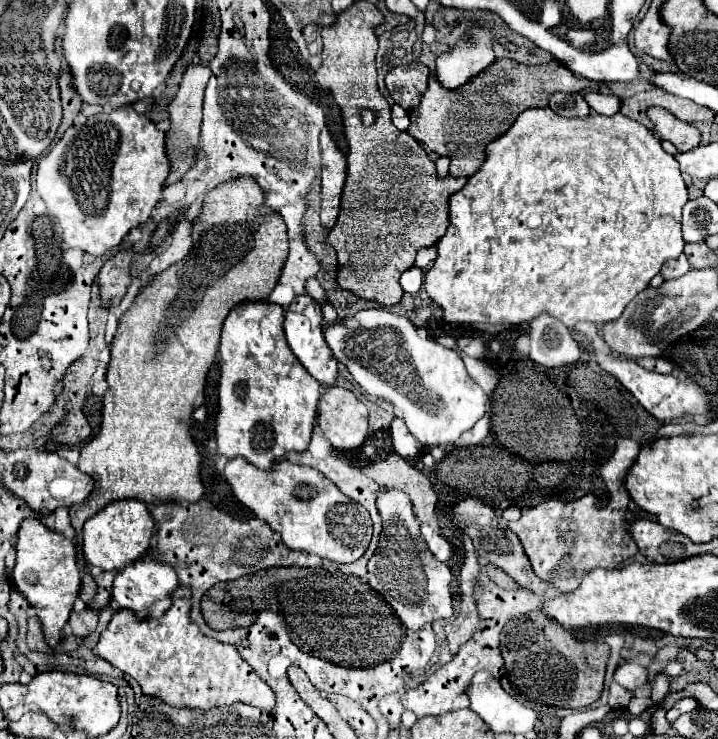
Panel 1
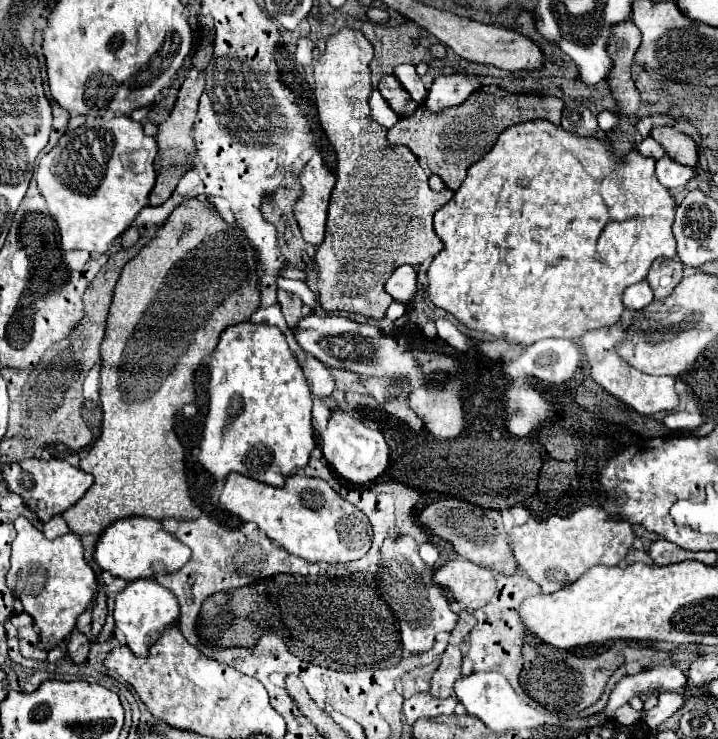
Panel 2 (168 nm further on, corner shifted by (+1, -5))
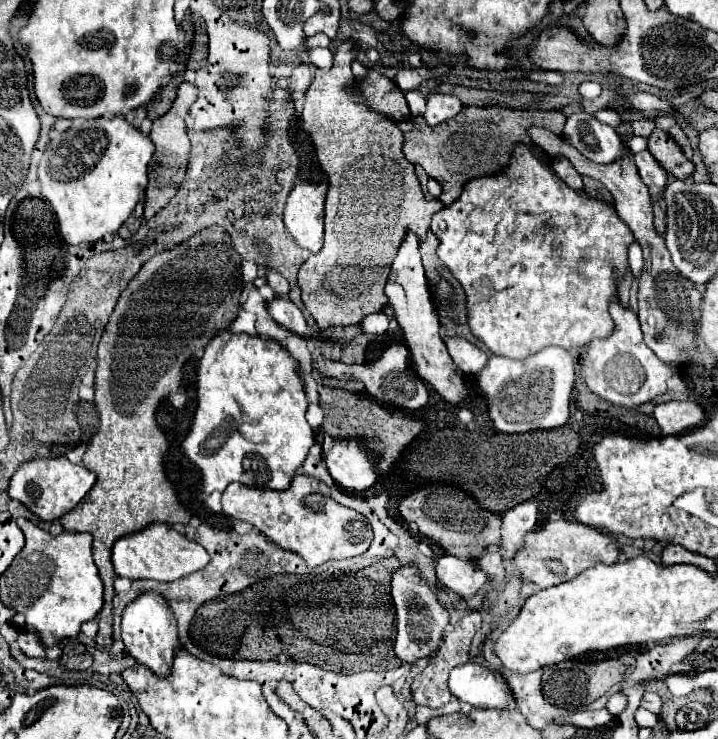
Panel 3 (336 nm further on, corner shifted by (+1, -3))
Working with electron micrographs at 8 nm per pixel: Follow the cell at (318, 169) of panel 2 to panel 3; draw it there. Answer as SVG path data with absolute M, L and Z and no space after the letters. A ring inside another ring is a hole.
M300 180L284 206L284 226L300 248L318 252L324 232L326 184Z

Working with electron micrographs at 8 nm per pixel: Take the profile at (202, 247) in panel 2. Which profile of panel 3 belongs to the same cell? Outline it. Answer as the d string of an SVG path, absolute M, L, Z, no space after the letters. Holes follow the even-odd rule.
M218 226L206 228L194 234L192 238L188 238L186 242L174 246L172 250L160 252L154 258L150 258L118 298L118 304L98 344L94 404L100 418L100 426L98 426L98 432L92 436L84 454L84 466L96 474L96 484L70 514L64 514L60 518L60 524L64 526L66 532L90 532L94 536L94 560L100 570L100 578L104 582L104 608L100 612L100 620L98 620L100 630L96 634L98 646L112 644L112 620L114 620L112 598L114 598L114 580L116 580L116 572L110 560L112 544L118 538L140 532L154 522L188 524L190 520L190 514L178 502L176 492L164 474L162 460L170 444L164 432L158 430L156 408L160 398L178 392L180 380L182 380L182 364L198 348L204 348L218 330L226 328L236 318L236 312L240 308L240 294L242 294L240 274L234 268L234 260L220 256L218 250L224 246L224 242L218 240L220 234L226 234L226 232Z

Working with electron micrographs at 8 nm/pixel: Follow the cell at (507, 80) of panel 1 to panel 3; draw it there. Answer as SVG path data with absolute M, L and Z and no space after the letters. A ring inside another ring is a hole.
M462 108L454 122L444 122L430 130L424 118L406 118L396 122L404 134L404 154L412 164L420 164L430 178L442 186L440 202L450 206L462 194L462 188L472 178L502 172L512 158L516 144L530 146L526 130L530 126L544 126L556 136L562 136L566 116L558 110L508 110L508 108Z

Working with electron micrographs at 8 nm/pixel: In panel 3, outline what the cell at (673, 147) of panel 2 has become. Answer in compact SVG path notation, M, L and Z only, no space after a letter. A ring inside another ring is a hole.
M654 130L648 136L648 152L672 178L684 180L694 172L694 164L682 154L682 150L666 132Z

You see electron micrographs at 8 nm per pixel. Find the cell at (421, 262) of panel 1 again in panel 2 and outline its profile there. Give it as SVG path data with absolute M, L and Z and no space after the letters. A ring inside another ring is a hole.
M408 264L402 268L396 268L394 274L386 282L386 292L394 300L404 302L406 306L412 304L412 298L416 292L416 268L412 268Z

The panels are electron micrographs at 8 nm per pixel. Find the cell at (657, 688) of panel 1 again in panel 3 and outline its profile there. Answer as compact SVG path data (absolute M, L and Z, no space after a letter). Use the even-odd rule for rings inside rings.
M646 691L642 696L640 706L654 714L661 714L662 700L660 700L660 696L656 692Z

